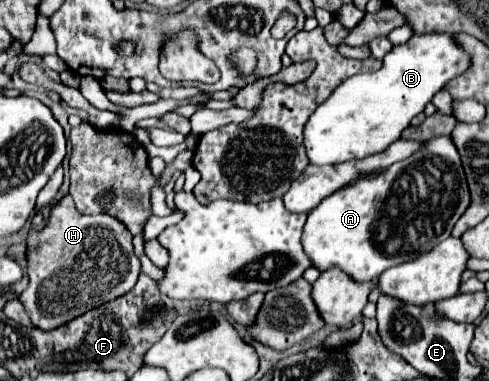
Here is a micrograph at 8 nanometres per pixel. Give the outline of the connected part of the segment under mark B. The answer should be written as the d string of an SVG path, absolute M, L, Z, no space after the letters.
M449 33L413 35L407 43L385 55L383 67L375 73L349 77L311 115L305 125L305 149L313 165L337 165L351 159L365 159L381 153L397 141L411 119L441 91L447 81L471 65L469 53Z

